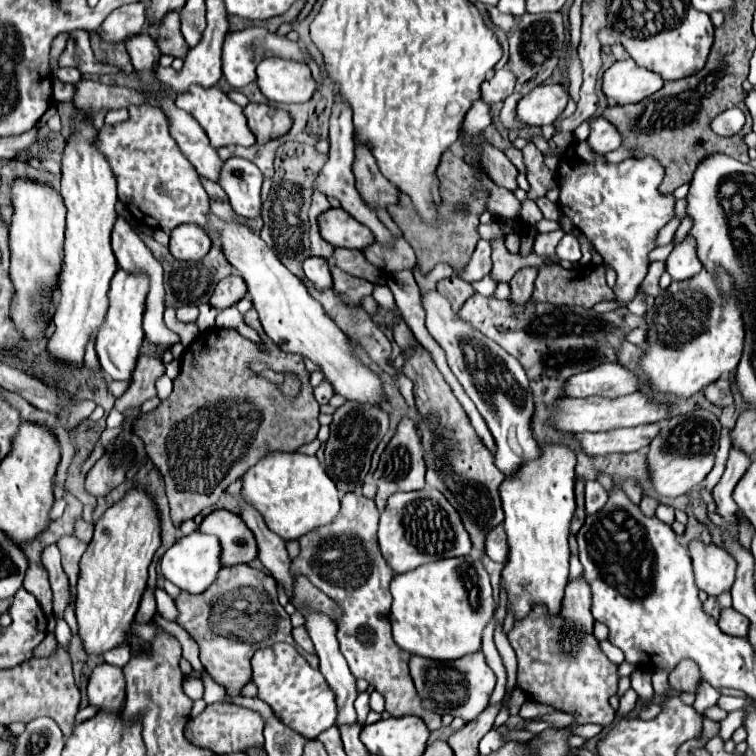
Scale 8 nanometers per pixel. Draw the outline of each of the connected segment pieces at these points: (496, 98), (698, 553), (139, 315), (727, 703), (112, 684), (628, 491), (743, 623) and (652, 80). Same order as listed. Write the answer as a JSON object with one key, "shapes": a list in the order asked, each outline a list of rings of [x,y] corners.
{"shapes":[[[[499,69],[481,85],[481,99],[487,105],[505,101],[513,93],[513,87],[515,87],[515,75],[509,69]]],[[[693,541],[689,545],[689,553],[695,569],[695,583],[707,595],[721,595],[723,591],[731,591],[735,583],[735,559],[717,545],[703,545]]],[[[117,269],[109,289],[109,311],[105,317],[105,325],[97,335],[97,357],[103,371],[117,381],[131,381],[137,357],[143,345],[143,311],[145,311],[145,295],[147,295],[147,277],[131,275],[123,269]]],[[[721,695],[717,705],[719,705],[721,709],[725,709],[725,711],[737,711],[737,709],[745,707],[745,703],[747,703],[745,697],[725,697],[725,695]]],[[[107,663],[95,667],[89,677],[87,697],[89,703],[95,705],[99,711],[117,715],[125,699],[125,679],[121,669]]],[[[635,481],[623,483],[623,491],[625,491],[625,495],[631,499],[631,503],[635,503],[635,505],[641,503],[641,491],[639,491],[639,485],[637,485]]],[[[725,609],[725,611],[721,611],[721,617],[719,617],[719,629],[733,637],[747,637],[749,619],[743,617],[741,613],[737,613],[735,609]]],[[[633,59],[613,63],[603,75],[603,93],[611,103],[639,103],[645,97],[657,93],[663,87],[663,79],[639,67]]]]}

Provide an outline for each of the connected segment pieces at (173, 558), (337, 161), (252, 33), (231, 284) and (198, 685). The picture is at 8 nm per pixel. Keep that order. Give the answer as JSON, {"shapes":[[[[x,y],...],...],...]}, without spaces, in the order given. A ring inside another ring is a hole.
{"shapes":[[[[191,533],[181,537],[161,559],[163,575],[187,593],[203,593],[219,575],[221,569],[221,543],[213,535]]],[[[335,99],[335,107],[333,107],[333,113],[331,113],[331,127],[329,127],[329,141],[331,141],[331,149],[329,149],[329,159],[327,163],[323,165],[321,173],[317,175],[317,181],[313,185],[315,191],[321,191],[325,197],[335,197],[341,201],[341,207],[351,213],[359,223],[367,225],[375,239],[383,245],[387,245],[391,241],[391,233],[389,229],[377,219],[377,215],[373,213],[373,209],[369,209],[363,199],[359,197],[357,189],[355,189],[355,177],[353,177],[353,161],[355,161],[355,143],[353,143],[353,121],[351,121],[351,109],[343,103],[339,103]]],[[[249,27],[243,31],[233,31],[225,37],[225,43],[223,43],[223,75],[225,75],[227,83],[237,89],[253,83],[257,79],[255,67],[265,57],[283,57],[283,59],[287,57],[287,59],[305,63],[305,51],[299,47],[299,43],[293,43],[287,37],[269,33],[265,27]]],[[[229,275],[225,279],[219,281],[219,285],[215,287],[215,293],[211,295],[211,305],[215,309],[227,309],[231,305],[235,305],[239,299],[243,299],[243,295],[247,293],[247,285],[239,275]]],[[[185,677],[183,679],[183,691],[191,697],[191,699],[203,699],[203,683],[197,677]]]]}

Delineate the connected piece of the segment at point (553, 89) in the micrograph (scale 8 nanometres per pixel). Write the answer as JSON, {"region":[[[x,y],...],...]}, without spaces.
{"region":[[[539,85],[517,103],[517,121],[521,127],[551,125],[567,107],[565,89],[555,85]]]}

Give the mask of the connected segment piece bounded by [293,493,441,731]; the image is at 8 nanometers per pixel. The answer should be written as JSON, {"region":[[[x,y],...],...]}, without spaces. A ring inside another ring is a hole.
{"region":[[[345,493],[341,499],[341,511],[333,525],[325,525],[321,529],[315,529],[313,533],[307,533],[299,539],[301,553],[297,559],[293,559],[293,573],[295,575],[307,575],[315,587],[319,587],[325,595],[329,595],[341,609],[341,615],[337,619],[337,639],[343,657],[347,659],[347,665],[357,679],[365,679],[369,685],[373,685],[383,697],[385,697],[385,709],[393,717],[405,717],[405,715],[417,715],[421,717],[431,731],[441,727],[441,715],[423,709],[421,699],[417,697],[413,679],[409,675],[409,659],[411,653],[403,651],[395,645],[391,637],[391,621],[389,621],[389,607],[391,607],[391,593],[389,583],[393,579],[393,571],[385,563],[379,545],[377,545],[377,523],[379,523],[379,511],[373,503],[373,499],[367,499],[359,493]]]}

